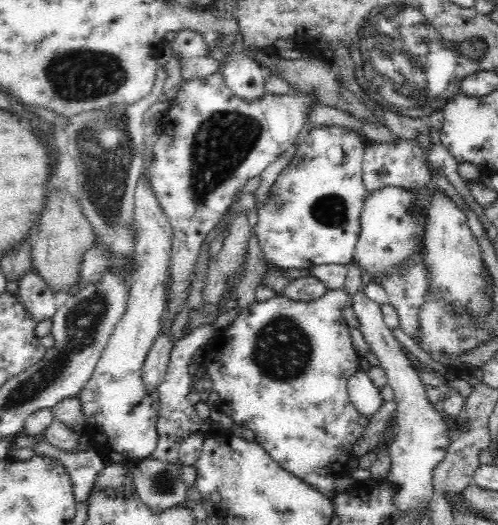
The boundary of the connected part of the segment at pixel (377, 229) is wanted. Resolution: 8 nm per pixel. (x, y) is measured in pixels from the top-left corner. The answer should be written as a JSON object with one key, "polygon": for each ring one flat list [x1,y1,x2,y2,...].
{"polygon":[[385,187,367,194,360,218,360,237,358,238,353,260,359,262,369,276,385,274,387,268,399,266,409,258,421,244,421,227,411,210,415,206,415,195,401,187]]}

